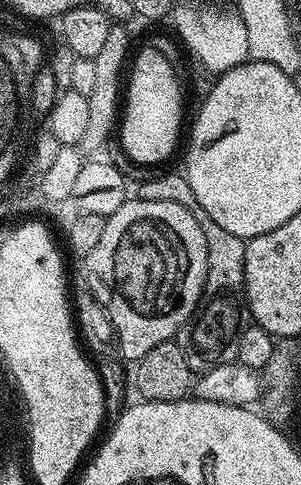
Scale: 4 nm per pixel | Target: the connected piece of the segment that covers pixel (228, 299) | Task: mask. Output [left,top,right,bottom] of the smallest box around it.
[137,174,249,373]

